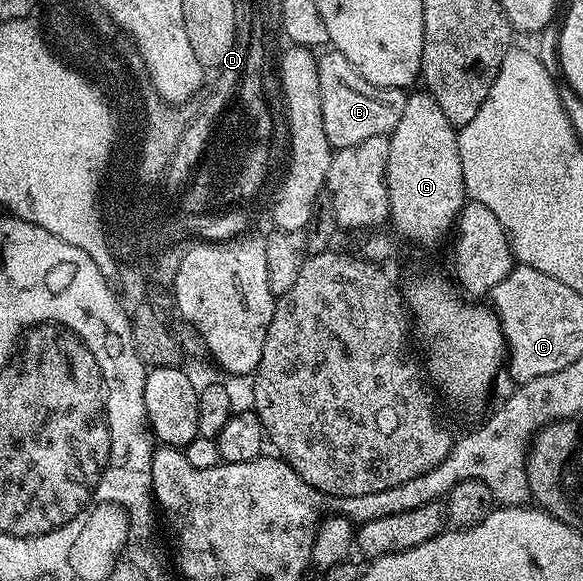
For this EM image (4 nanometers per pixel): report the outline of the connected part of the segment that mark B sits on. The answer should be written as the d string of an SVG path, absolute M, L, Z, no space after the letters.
M327 50L322 55L317 59L321 122L325 126L325 138L329 138L332 149L357 146L357 142L365 142L365 138L390 137L397 122L401 122L408 93L393 86L373 86L373 82L361 78L353 65L347 63L345 54Z

